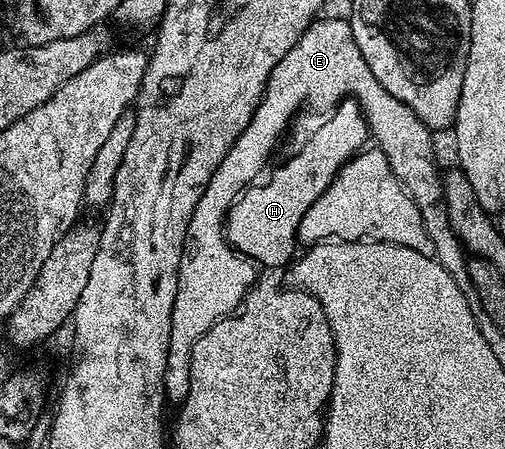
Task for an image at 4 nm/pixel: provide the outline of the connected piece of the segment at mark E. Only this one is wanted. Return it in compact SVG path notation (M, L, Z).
M317 18L310 24L306 33L298 37L294 49L290 49L290 53L286 53L286 57L274 65L274 73L270 73L270 81L250 125L242 129L238 141L230 145L230 153L226 153L218 169L214 169L190 217L178 273L178 293L174 297L172 310L168 368L164 374L164 393L169 404L183 403L190 391L191 351L195 342L218 320L232 315L241 306L250 286L258 278L252 260L228 245L224 220L232 202L242 194L245 187L255 184L261 178L260 170L263 169L264 162L271 157L276 142L280 139L280 143L285 138L290 124L297 118L296 110L299 107L332 109L345 97L355 99L368 120L375 146L386 153L390 169L400 171L398 181L401 185L408 183L408 187L412 187L412 192L408 195L410 198L416 195L414 205L420 203L418 209L424 210L422 225L428 223L426 233L432 231L432 235L436 235L431 254L434 256L440 251L438 255L444 255L443 263L448 263L448 267L456 263L456 255L466 255L460 246L460 239L452 231L446 205L440 207L440 201L444 198L444 180L440 171L432 175L432 170L438 167L437 160L428 163L428 148L434 145L433 132L424 135L424 130L429 127L416 116L414 109L398 101L394 93L386 93L386 89L382 89L378 77L370 73L370 65L366 65L362 49L358 49L354 41L352 26L347 18L324 18Z

